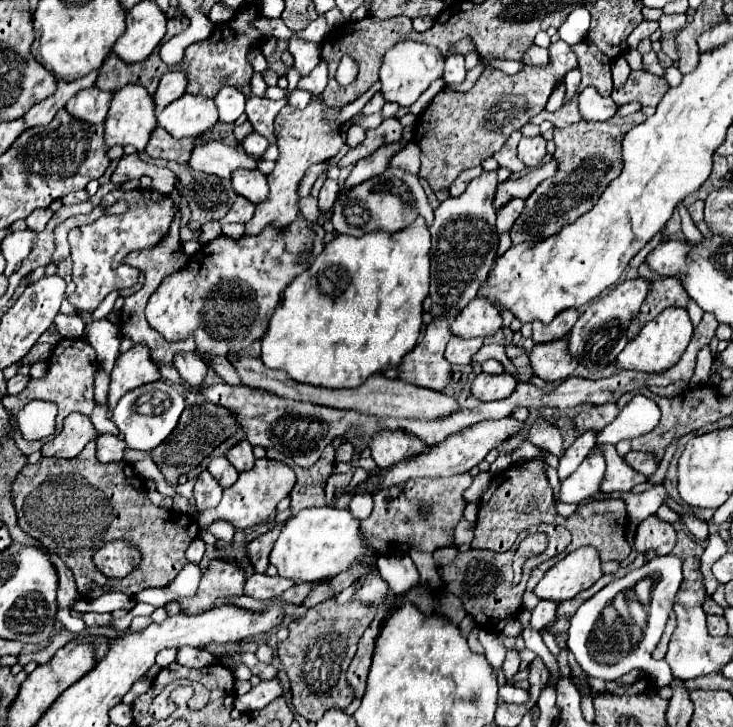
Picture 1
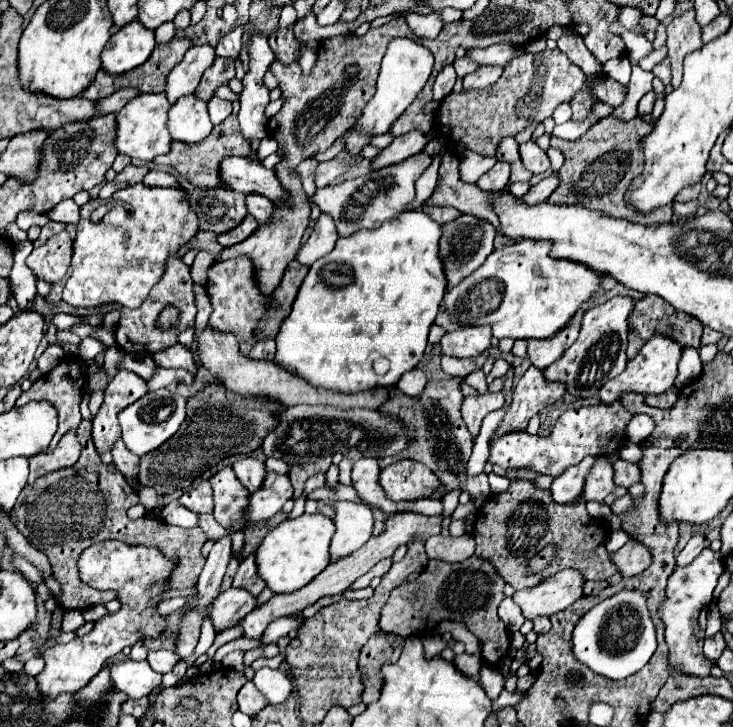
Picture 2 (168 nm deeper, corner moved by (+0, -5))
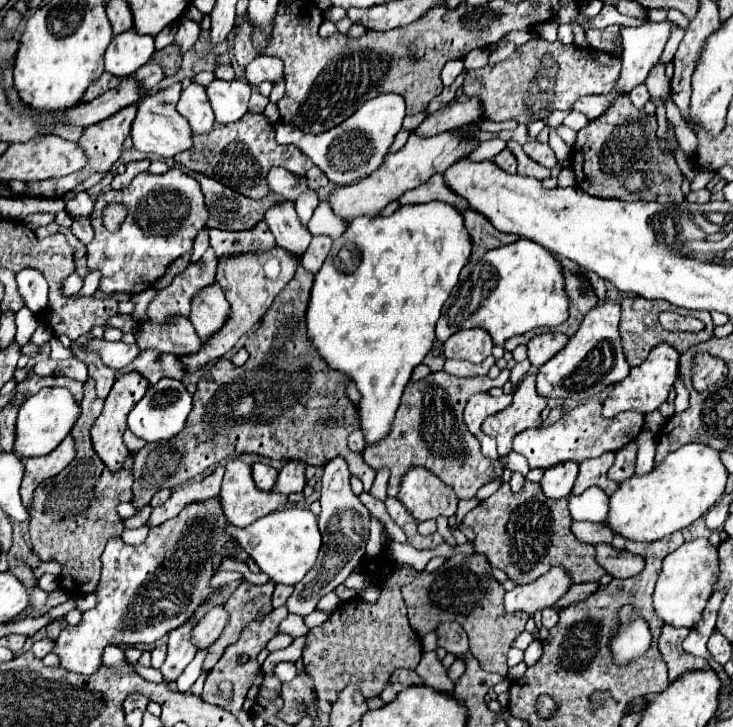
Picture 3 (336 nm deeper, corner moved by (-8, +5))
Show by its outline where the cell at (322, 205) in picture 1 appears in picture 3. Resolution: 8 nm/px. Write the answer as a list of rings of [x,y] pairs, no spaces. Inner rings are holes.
[[[314,236],[312,238],[312,244],[310,244],[310,250],[306,250],[306,254],[302,256],[302,266],[312,272],[312,274],[318,274],[318,270],[322,268],[328,252],[330,252],[330,246],[332,246],[332,238],[328,236]]]

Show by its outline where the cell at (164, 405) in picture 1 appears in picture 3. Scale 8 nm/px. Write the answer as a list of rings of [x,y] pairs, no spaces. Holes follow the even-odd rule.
[[[164,378],[158,384],[150,386],[146,396],[132,408],[132,412],[128,414],[128,428],[146,442],[170,440],[184,428],[190,410],[192,410],[192,396],[188,394],[186,386],[180,380]]]

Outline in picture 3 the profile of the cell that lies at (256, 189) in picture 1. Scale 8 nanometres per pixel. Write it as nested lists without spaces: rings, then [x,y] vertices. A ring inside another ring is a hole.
[[[292,202],[272,206],[266,212],[266,224],[268,224],[270,232],[276,236],[276,242],[278,242],[280,248],[288,250],[296,258],[302,258],[302,254],[310,246],[312,234],[300,222]]]

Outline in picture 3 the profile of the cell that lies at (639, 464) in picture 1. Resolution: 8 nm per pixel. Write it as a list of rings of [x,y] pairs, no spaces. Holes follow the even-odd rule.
[[[636,442],[626,444],[622,450],[618,450],[616,460],[612,464],[612,468],[608,470],[608,478],[614,482],[622,482],[622,478],[630,478],[630,474],[634,474],[634,466],[636,466]]]

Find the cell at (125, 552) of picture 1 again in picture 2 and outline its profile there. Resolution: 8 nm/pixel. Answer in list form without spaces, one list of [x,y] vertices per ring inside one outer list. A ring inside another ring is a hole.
[[[104,540],[92,544],[80,554],[78,570],[82,582],[90,584],[92,588],[116,590],[122,608],[116,614],[108,614],[96,620],[94,628],[86,636],[76,638],[68,644],[56,644],[46,650],[46,666],[36,676],[38,690],[46,698],[56,698],[66,692],[78,692],[92,680],[92,676],[96,676],[104,668],[110,656],[122,652],[124,646],[134,646],[138,638],[156,638],[166,628],[164,618],[156,612],[156,604],[158,594],[166,590],[164,582],[172,572],[172,560],[166,560],[162,552],[158,552],[158,548],[132,546],[118,540]]]

